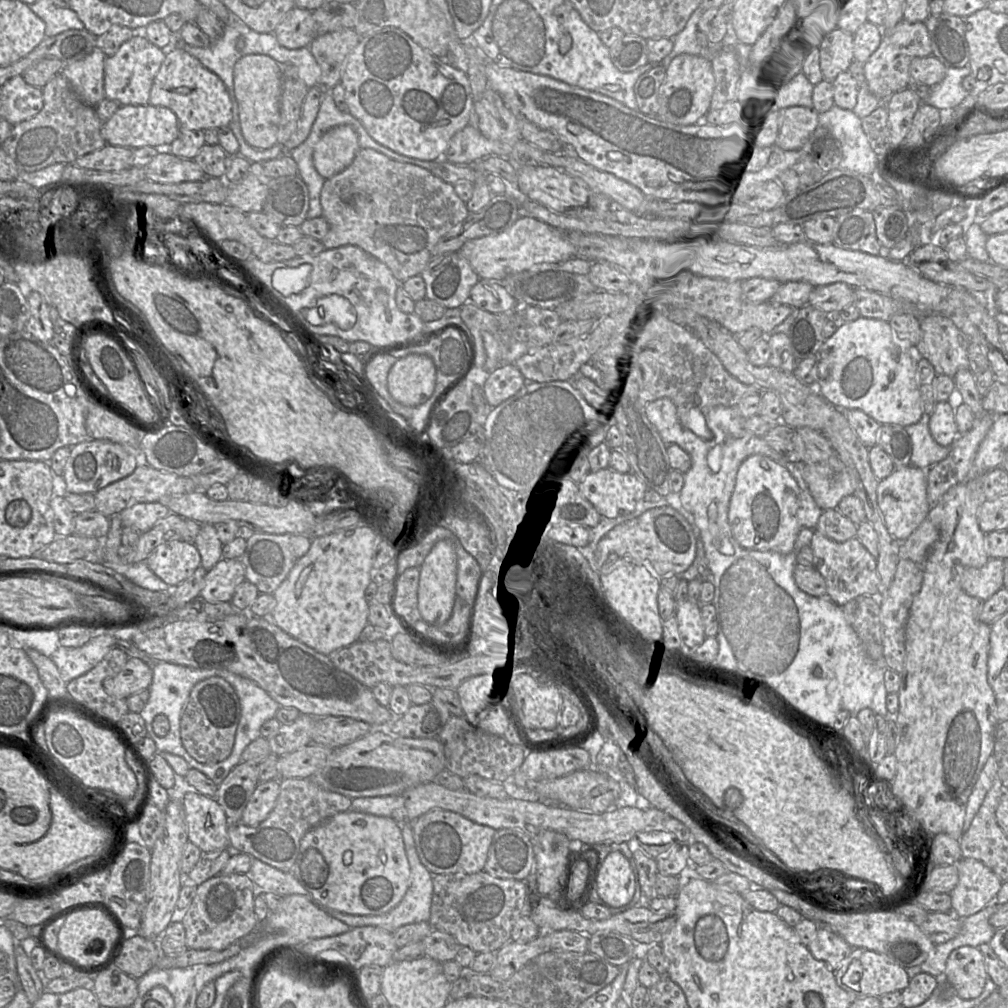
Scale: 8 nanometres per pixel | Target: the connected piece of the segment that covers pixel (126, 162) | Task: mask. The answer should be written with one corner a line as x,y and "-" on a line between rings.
107,144
74,161
78,167
100,171
120,171
133,166
133,149

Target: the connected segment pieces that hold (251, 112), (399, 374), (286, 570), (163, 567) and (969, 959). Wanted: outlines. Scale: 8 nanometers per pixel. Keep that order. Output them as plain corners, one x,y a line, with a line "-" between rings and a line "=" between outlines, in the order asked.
246,55
236,62
233,80
239,109
240,128
245,141
258,149
273,147
277,143
280,122
282,66
268,55
=
410,354
397,360
387,377
393,399
403,406
416,407
425,403
436,387
436,368
425,354
=
263,532
249,535
245,552
240,558
245,567
246,580
253,583
260,593
273,594
287,578
295,563
308,552
311,543
312,539
304,535
=
173,540
157,546
146,563
161,580
177,587
201,566
201,556
194,543
=
961,946
948,956
944,981
960,998
980,996
987,978
984,958
977,947

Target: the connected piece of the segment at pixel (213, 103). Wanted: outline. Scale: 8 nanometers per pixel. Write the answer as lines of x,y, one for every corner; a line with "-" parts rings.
181,47
166,50
165,59
153,81
149,104
171,109
180,126
190,130
227,127
232,119
232,104
223,81

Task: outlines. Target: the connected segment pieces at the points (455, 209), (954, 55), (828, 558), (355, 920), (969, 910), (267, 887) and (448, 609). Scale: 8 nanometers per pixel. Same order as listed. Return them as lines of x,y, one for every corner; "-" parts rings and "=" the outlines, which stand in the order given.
370,148
359,149
347,168
325,179
320,203
322,217
329,224
328,233
321,240
324,247
357,246
387,265
399,283
420,275
432,259
432,249
438,240
469,214
466,203
458,197
452,184
425,168
393,160
=
942,12
930,14
925,21
931,40
932,55
946,67
959,68
969,63
964,18
=
814,530
809,545
814,554
814,568
822,575
827,588
827,597
839,606
860,595
880,596
877,560
867,551
857,537
845,542
836,542
820,531
=
413,822
410,824
399,824
402,831
406,856
410,866
410,884
402,900
389,912
374,916
356,916
325,908
331,917
345,923
350,928
373,926
389,932
394,932
398,928
407,924
429,921
433,896
433,875
419,859
413,837
412,823
=
962,857
955,865
959,879
950,892
952,911
959,918
966,918
993,902
1003,881
973,858
=
253,857
249,876
259,892
273,892
281,896
299,894
312,899
291,872
283,872
=
440,540
430,550
421,565
418,585
418,609
424,621
443,625
451,616
456,596
457,556
451,540

